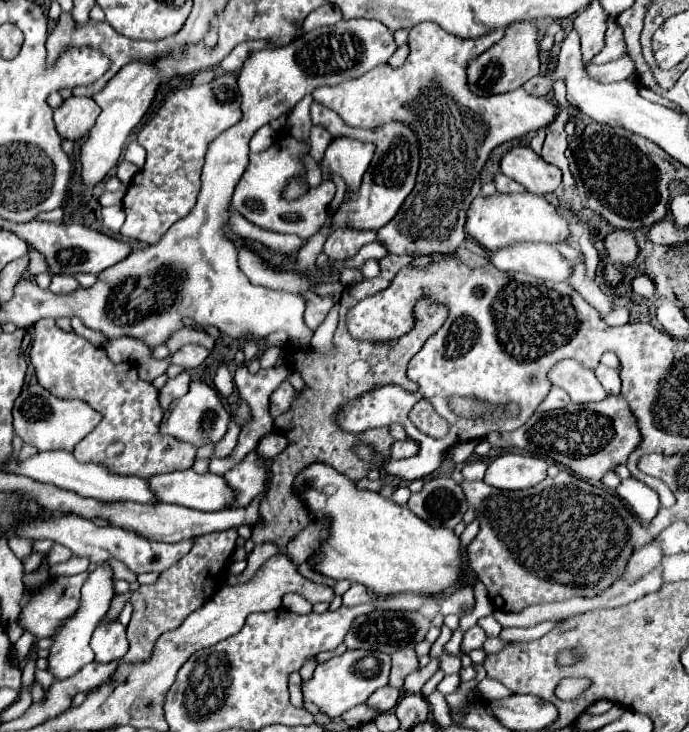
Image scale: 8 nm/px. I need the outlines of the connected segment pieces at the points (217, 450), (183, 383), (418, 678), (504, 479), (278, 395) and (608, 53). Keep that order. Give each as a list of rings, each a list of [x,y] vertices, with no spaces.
[[[231,416],[229,428],[222,441],[216,445],[213,451],[214,457],[224,458],[230,455],[237,444],[240,428],[235,422],[234,416]]]
[[[182,371],[180,375],[172,377],[166,381],[166,385],[160,389],[160,405],[164,409],[168,409],[170,401],[182,397],[188,393],[188,383],[190,383],[190,375],[186,371]]]
[[[432,657],[430,663],[428,663],[424,669],[418,669],[416,673],[412,671],[412,673],[408,675],[408,679],[404,681],[404,691],[408,691],[408,693],[420,693],[422,685],[438,671],[438,665],[440,665],[440,659]]]
[[[506,453],[488,465],[484,481],[498,489],[528,489],[546,479],[548,466],[542,457]]]
[[[284,381],[284,383],[278,387],[278,391],[272,393],[272,397],[270,397],[270,415],[272,415],[272,417],[282,415],[282,413],[290,407],[294,395],[296,395],[294,387],[292,387],[288,381]]]
[[[608,17],[608,31],[606,31],[606,45],[604,49],[592,59],[594,63],[610,63],[616,59],[622,59],[628,55],[624,37],[622,37],[622,27],[616,23],[614,17]]]

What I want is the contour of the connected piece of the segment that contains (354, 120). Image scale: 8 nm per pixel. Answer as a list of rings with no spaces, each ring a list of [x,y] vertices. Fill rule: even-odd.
[[[426,21],[410,31],[410,55],[404,67],[390,69],[390,65],[380,65],[360,79],[336,87],[320,87],[312,93],[316,103],[338,113],[350,127],[378,129],[386,123],[400,121],[406,123],[420,141],[416,187],[406,197],[396,219],[386,223],[378,233],[378,241],[388,253],[436,255],[456,251],[466,239],[466,211],[480,193],[478,175],[490,151],[504,141],[528,135],[554,121],[556,109],[552,101],[528,95],[522,87],[490,97],[478,97],[470,91],[466,79],[468,63],[480,57],[484,49],[498,43],[502,35],[502,29],[494,29],[476,39],[462,39]],[[332,93],[338,93],[338,97],[330,97]]]

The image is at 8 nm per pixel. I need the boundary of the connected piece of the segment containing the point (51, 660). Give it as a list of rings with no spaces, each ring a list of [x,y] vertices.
[[[108,563],[98,565],[88,581],[82,587],[82,597],[80,597],[80,607],[76,611],[76,615],[68,617],[64,621],[62,627],[58,627],[58,631],[52,635],[52,647],[50,647],[50,655],[48,655],[48,671],[54,675],[56,681],[68,679],[72,675],[76,675],[86,663],[94,661],[92,649],[90,649],[90,637],[94,633],[94,629],[98,627],[100,619],[104,619],[106,611],[110,609],[110,601],[114,597],[114,589],[112,589],[112,569],[108,567]]]

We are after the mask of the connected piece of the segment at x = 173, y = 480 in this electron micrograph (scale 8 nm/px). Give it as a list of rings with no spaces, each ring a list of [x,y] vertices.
[[[194,469],[152,475],[148,485],[156,499],[196,511],[220,511],[234,499],[232,489],[228,489],[220,475],[198,475]]]

